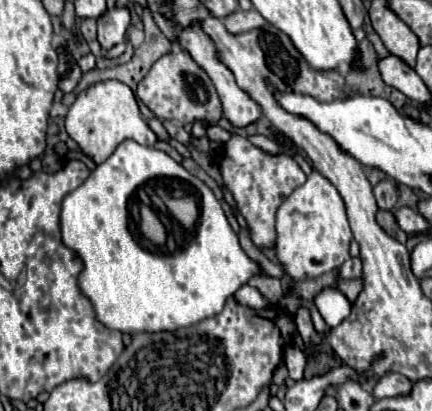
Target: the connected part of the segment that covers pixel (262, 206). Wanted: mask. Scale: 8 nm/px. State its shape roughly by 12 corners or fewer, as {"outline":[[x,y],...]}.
{"outline":[[243,136],[219,156],[227,190],[259,248],[275,242],[277,206],[305,182],[291,156]]}

